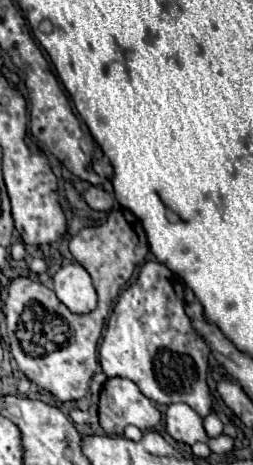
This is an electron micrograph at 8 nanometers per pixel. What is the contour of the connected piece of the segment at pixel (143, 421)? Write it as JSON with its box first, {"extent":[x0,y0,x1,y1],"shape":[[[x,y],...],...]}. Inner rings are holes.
{"extent":[99,378,161,436],"shape":[[[109,378],[103,384],[103,390],[99,394],[99,424],[107,434],[123,436],[123,430],[129,424],[137,426],[143,432],[149,430],[149,428],[155,428],[161,420],[161,418],[157,418],[157,414],[161,414],[161,412],[155,408],[155,404],[149,398],[145,398],[141,394],[141,390],[131,380],[127,380],[127,378]]]}

